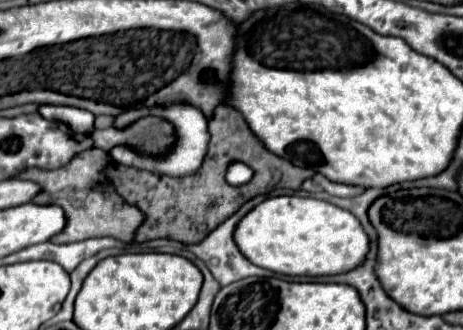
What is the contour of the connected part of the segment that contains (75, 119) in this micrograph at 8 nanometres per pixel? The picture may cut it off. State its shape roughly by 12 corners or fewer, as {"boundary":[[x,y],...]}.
{"boundary":[[39,106],[47,120],[73,132],[91,132],[95,116],[67,106]]}

